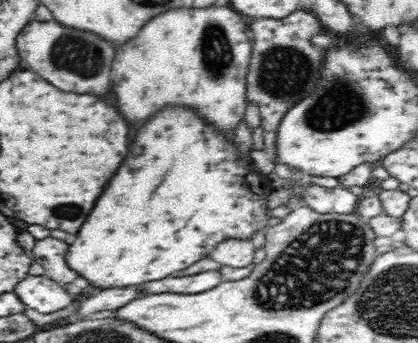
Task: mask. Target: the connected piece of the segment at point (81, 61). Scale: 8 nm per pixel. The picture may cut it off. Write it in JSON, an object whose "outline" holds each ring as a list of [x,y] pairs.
{"outline":[[[34,20],[26,24],[18,34],[16,45],[25,67],[34,69],[38,75],[42,75],[62,91],[94,93],[94,95],[110,91],[108,79],[114,61],[114,47],[92,33],[63,26],[56,21]]]}

